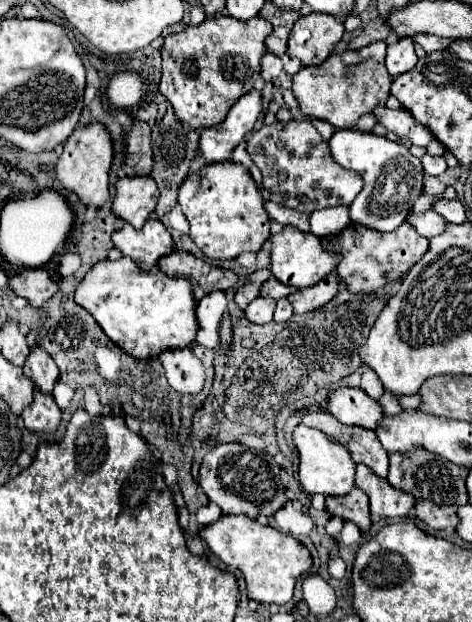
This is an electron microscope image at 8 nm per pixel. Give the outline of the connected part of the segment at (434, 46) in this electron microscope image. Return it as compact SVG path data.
M416 35L416 37L412 37L412 41L418 43L418 45L422 45L426 53L448 49L452 45L452 39L440 39L436 35Z

